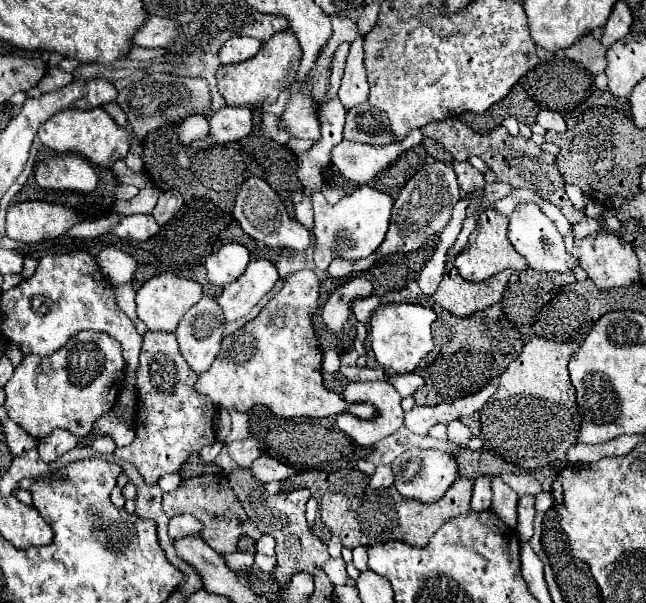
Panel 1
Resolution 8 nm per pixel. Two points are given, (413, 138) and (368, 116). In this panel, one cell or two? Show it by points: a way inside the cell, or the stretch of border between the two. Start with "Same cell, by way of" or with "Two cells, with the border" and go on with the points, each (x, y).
Two cells, with the border (343, 140), (350, 140), (358, 143), (381, 146), (392, 143), (399, 143), (399, 140)

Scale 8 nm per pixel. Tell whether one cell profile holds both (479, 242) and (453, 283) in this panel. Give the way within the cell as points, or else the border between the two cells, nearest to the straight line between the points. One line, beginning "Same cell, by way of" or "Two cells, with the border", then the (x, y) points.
Two cells, with the border (453, 262), (460, 275), (464, 279), (473, 282), (487, 281), (496, 273), (509, 268), (515, 270), (515, 272)

